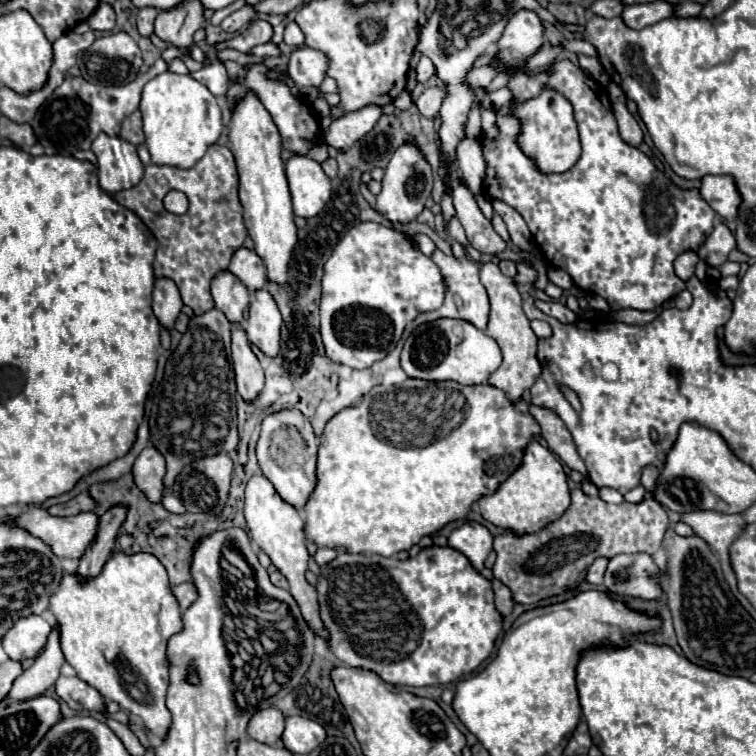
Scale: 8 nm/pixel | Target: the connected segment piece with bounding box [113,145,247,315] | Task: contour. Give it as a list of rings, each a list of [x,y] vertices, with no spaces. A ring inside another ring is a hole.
[[[211,145],[205,157],[191,169],[149,163],[143,179],[135,187],[113,195],[117,203],[139,215],[141,221],[151,229],[159,243],[153,261],[155,277],[173,279],[181,291],[183,303],[189,305],[195,315],[215,307],[209,291],[211,277],[229,267],[233,251],[241,247],[247,237],[237,183],[239,179],[233,153],[227,147]],[[173,189],[183,191],[189,199],[189,211],[185,215],[173,215],[163,207],[163,195]]]

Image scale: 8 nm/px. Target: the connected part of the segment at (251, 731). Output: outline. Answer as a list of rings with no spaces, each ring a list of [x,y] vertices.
[[[267,707],[263,711],[257,711],[247,727],[247,735],[259,743],[275,745],[275,741],[281,737],[281,731],[285,727],[285,719],[281,711],[275,707]]]

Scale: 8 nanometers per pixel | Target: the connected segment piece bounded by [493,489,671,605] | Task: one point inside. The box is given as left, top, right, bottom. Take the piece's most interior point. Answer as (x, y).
(534, 565)

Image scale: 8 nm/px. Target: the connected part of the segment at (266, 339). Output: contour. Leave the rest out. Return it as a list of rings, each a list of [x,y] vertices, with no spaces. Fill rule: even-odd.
[[[257,289],[249,303],[249,317],[245,321],[245,331],[249,341],[255,343],[267,357],[277,355],[279,351],[279,329],[281,313],[273,295],[265,289]]]

